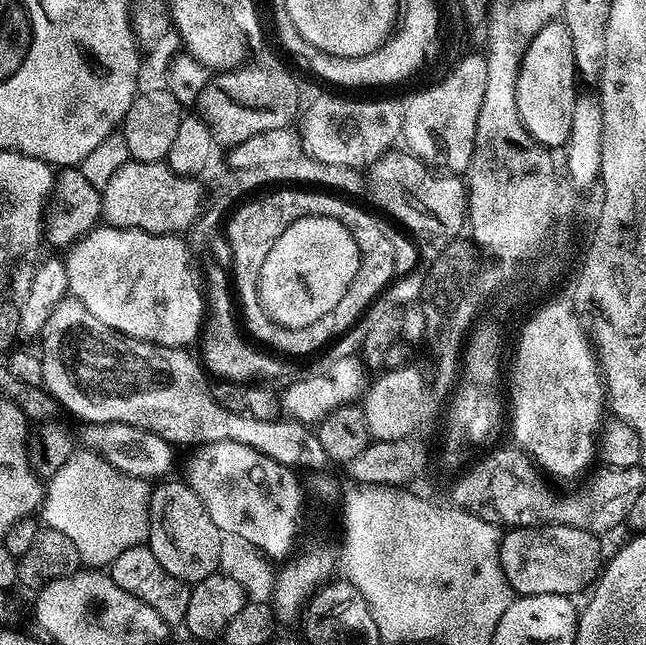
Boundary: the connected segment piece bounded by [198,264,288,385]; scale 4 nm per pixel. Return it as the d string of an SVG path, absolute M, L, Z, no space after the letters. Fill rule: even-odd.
M212 264L208 268L208 276L206 275L206 319L198 341L199 359L203 367L220 380L233 380L236 384L241 383L240 385L245 382L278 380L287 374L288 368L284 365L287 363L246 335L238 319L238 300L234 295L234 284L230 279L229 269L225 265L224 268L220 264Z

